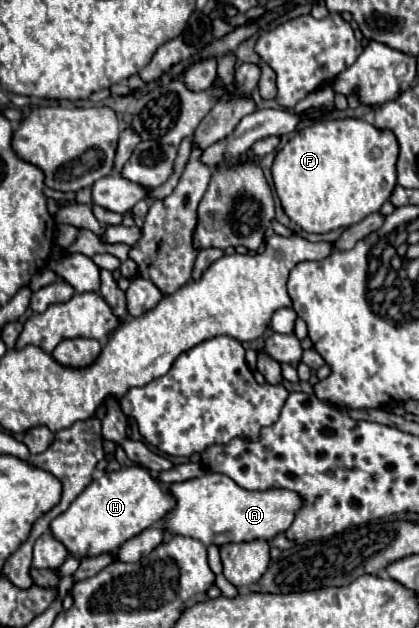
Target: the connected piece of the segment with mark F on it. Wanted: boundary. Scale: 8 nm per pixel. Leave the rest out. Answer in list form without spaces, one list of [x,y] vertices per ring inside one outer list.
[[[323,120],[299,130],[277,152],[271,176],[291,222],[305,232],[327,234],[361,222],[389,200],[395,188],[397,154],[395,136],[379,132],[365,120]]]

